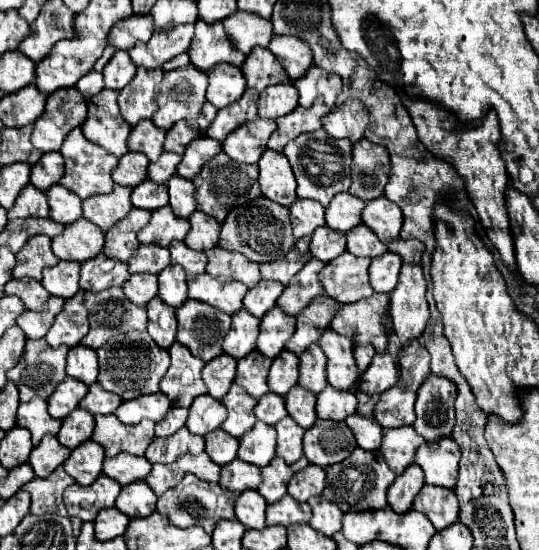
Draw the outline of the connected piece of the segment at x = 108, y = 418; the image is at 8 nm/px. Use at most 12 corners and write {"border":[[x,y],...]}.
{"border":[[95,415],[93,441],[109,457],[143,455],[153,421],[125,425],[115,415]]}

